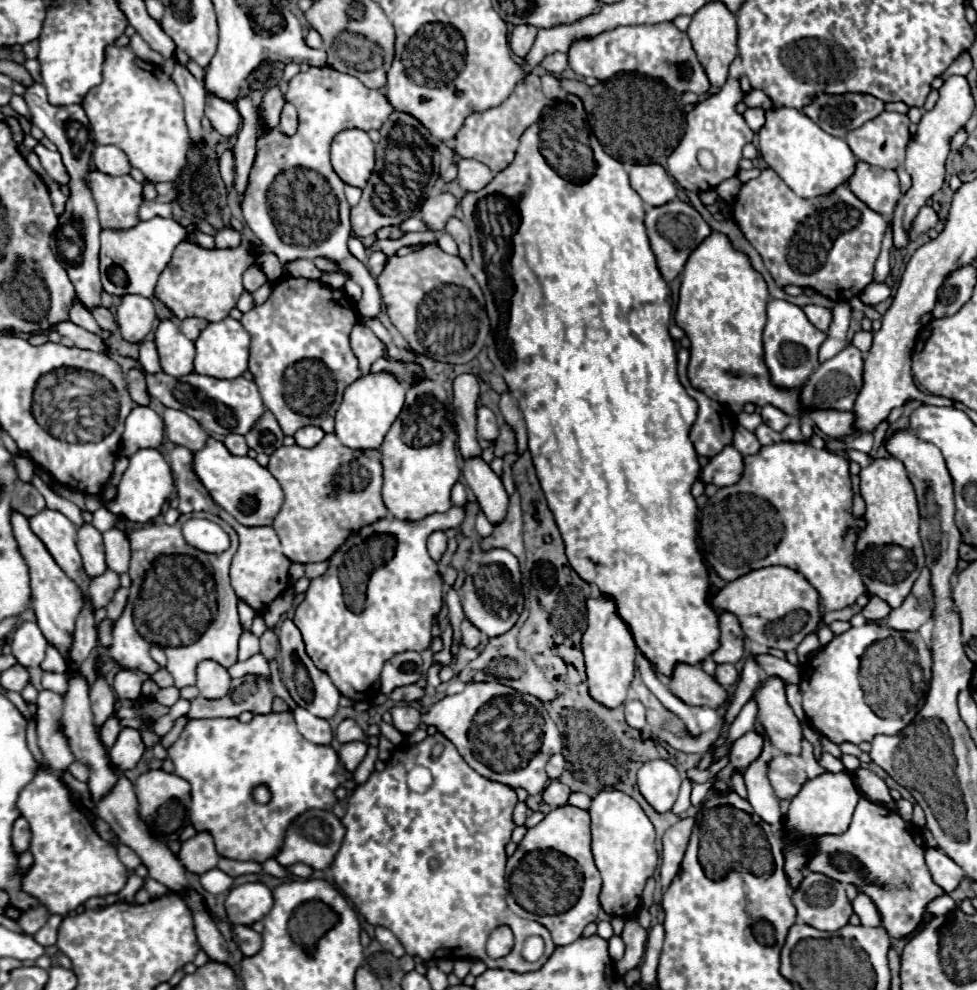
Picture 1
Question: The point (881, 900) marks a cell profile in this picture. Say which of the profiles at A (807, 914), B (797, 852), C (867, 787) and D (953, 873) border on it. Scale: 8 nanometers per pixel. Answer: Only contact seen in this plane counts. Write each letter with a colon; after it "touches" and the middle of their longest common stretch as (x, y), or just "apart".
A: touches (826, 876)
B: touches (828, 833)
C: touches (872, 800)
D: touches (931, 873)

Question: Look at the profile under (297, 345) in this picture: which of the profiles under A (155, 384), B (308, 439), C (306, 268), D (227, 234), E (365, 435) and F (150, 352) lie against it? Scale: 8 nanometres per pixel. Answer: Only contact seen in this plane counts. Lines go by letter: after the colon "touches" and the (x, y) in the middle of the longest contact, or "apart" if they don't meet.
A: touches (260, 394)
B: touches (309, 425)
C: touches (300, 277)
D: apart
E: touches (341, 401)
F: apart

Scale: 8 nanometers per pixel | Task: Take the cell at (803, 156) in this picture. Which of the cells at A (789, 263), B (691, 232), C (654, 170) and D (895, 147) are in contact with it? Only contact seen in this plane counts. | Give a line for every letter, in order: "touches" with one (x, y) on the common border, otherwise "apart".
A: touches (795, 192)
B: apart
C: apart
D: touches (850, 148)

